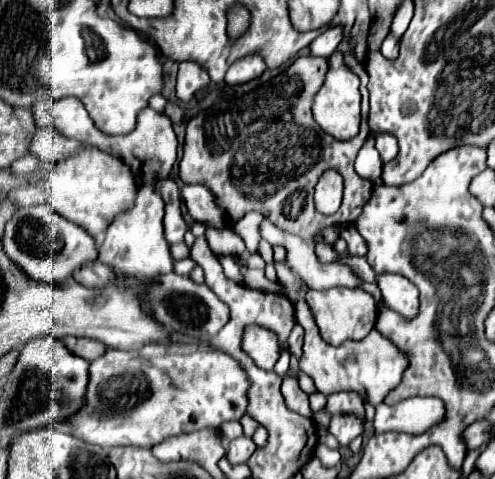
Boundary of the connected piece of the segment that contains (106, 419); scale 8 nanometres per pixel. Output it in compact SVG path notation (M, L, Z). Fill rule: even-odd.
M200 342L200 344L170 344L170 346L146 344L146 346L142 346L142 350L130 350L130 352L110 348L104 356L96 358L90 364L88 374L90 374L90 380L88 380L86 394L84 394L84 406L82 406L82 410L78 410L78 414L72 414L70 422L66 422L66 424L70 424L72 436L76 436L84 442L102 446L102 448L112 448L112 446L146 446L146 448L152 448L154 444L160 444L168 436L176 436L176 434L182 434L182 432L194 432L194 430L202 430L202 428L218 428L222 422L228 422L228 420L234 420L234 418L240 420L246 414L248 380L246 380L246 374L242 370L242 366L234 358L226 356L224 352L218 352L218 350L210 348L206 342Z

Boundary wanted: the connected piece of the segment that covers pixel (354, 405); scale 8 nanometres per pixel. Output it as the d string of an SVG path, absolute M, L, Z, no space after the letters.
M340 392L328 396L328 410L330 414L352 414L364 420L364 404L354 396L354 392Z

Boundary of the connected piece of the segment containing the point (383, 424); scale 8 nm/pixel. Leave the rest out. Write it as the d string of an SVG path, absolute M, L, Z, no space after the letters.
M436 397L408 398L394 406L382 402L376 406L376 432L398 431L418 434L442 420L444 404Z

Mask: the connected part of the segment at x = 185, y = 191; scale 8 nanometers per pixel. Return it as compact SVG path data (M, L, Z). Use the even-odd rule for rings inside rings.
M184 184L180 188L180 196L184 204L188 206L188 212L198 222L210 222L212 226L226 224L226 216L222 216L222 210L218 204L214 204L214 196L210 196L208 188L202 184Z

